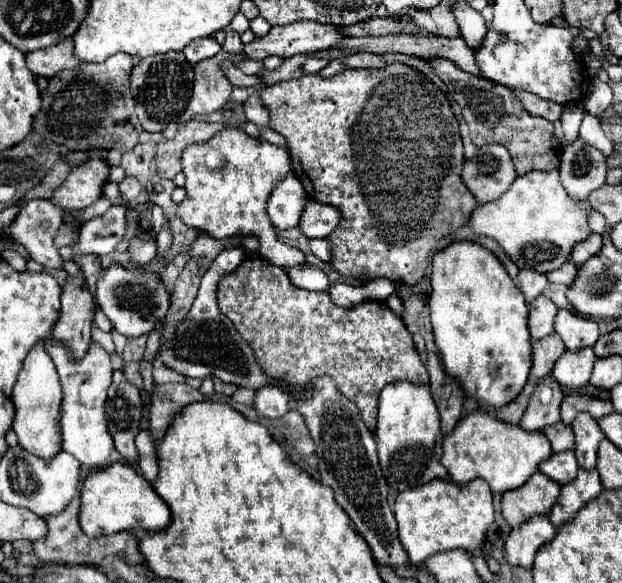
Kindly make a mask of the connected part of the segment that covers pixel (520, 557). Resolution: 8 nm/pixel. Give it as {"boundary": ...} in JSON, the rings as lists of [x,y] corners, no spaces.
{"boundary":[[[549,516],[547,518],[531,518],[531,522],[525,522],[523,526],[517,526],[509,532],[505,538],[505,554],[507,562],[511,566],[533,566],[533,558],[545,542],[549,542],[555,536],[555,528],[551,526]]]}

